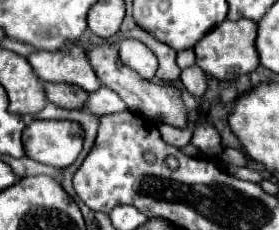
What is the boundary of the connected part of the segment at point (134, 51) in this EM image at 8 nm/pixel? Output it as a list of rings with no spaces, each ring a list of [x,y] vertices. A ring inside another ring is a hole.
[[[125,38],[119,48],[119,56],[123,64],[133,68],[141,78],[151,80],[157,70],[157,56],[141,42],[135,38]]]

